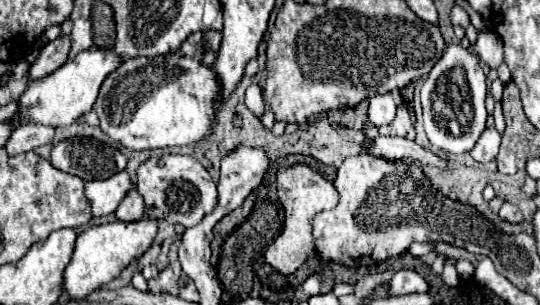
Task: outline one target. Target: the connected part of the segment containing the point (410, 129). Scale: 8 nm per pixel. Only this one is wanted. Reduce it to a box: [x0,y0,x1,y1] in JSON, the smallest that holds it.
[366,105,416,139]

